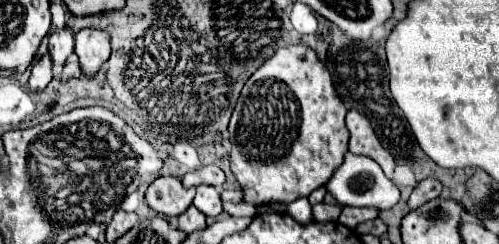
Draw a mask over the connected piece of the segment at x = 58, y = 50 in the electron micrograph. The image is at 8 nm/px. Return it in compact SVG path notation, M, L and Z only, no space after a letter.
M69 28L55 30L49 38L49 56L55 68L63 68L67 58L73 54L73 32Z

